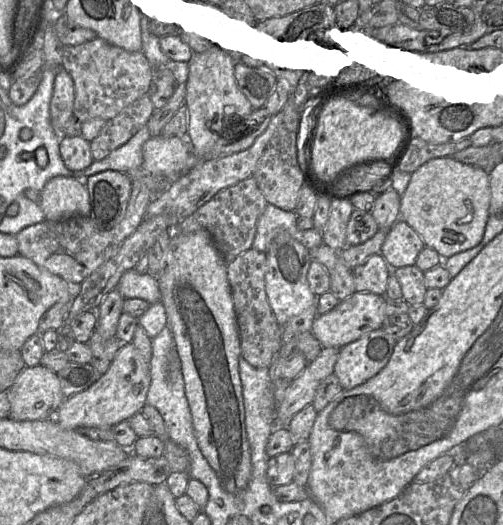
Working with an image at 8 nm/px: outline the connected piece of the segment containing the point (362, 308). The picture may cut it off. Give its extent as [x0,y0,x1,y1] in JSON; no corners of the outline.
[310,292,385,348]

